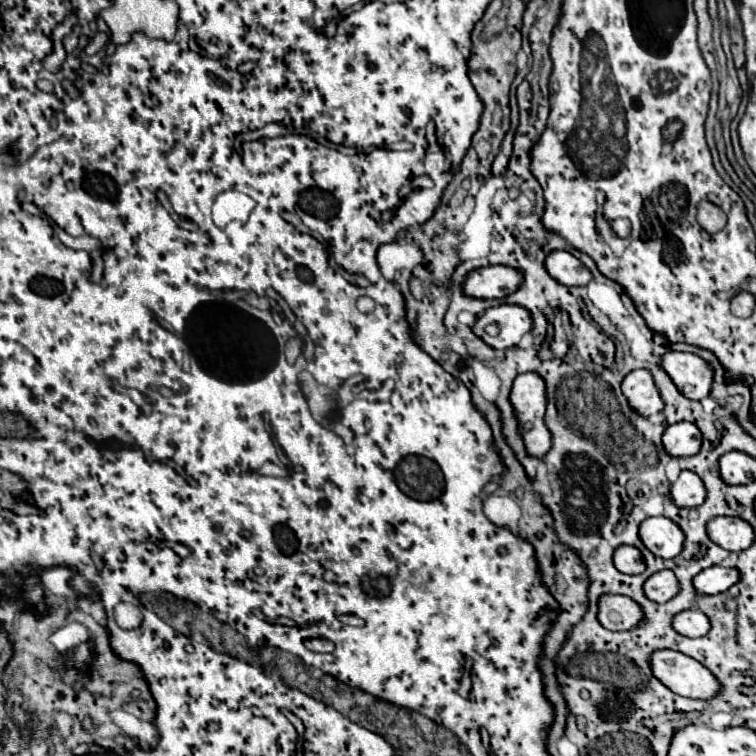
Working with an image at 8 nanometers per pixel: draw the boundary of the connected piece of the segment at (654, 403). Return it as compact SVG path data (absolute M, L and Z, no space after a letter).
M645 369L631 371L621 383L621 391L627 397L629 407L641 417L649 417L663 409L663 399L653 383L651 373Z

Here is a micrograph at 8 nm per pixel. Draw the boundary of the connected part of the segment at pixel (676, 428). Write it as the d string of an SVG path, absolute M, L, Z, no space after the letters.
M673 423L663 431L663 449L671 457L689 457L701 449L701 433L693 423Z

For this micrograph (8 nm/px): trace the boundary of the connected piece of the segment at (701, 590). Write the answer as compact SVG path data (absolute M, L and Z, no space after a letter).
M713 565L693 577L693 587L699 595L717 595L717 593L727 591L737 581L739 581L737 569L733 569L733 567L725 569L725 567Z

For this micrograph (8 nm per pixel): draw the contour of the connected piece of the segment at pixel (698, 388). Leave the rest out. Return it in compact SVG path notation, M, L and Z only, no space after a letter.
M669 351L661 355L661 369L673 379L675 387L687 397L701 401L711 391L713 371L711 367L693 353Z

